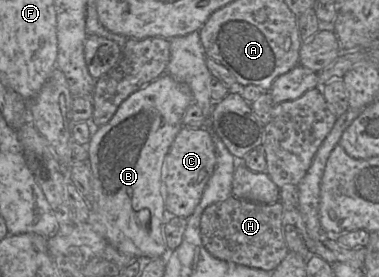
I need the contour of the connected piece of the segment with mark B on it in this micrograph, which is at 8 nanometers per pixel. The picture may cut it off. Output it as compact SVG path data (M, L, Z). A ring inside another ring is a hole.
M165 73L159 78L153 80L143 88L135 91L129 97L127 97L118 107L117 111L105 125L102 125L94 131L91 136L90 141L87 144L87 150L89 153L89 164L91 168L91 202L89 218L86 222L91 223L93 228L105 237L112 245L114 245L122 253L128 254L135 257L147 257L147 258L160 258L165 257L169 253L167 245L165 243L165 238L163 234L163 226L168 217L165 210L165 203L163 198L163 186L162 186L162 173L163 173L163 163L164 159L181 128L183 127L182 119L186 109L193 102L193 97L190 89L183 83L176 81L169 74ZM148 209L150 211L150 223L148 226L144 227L138 224L136 215L137 212Z

